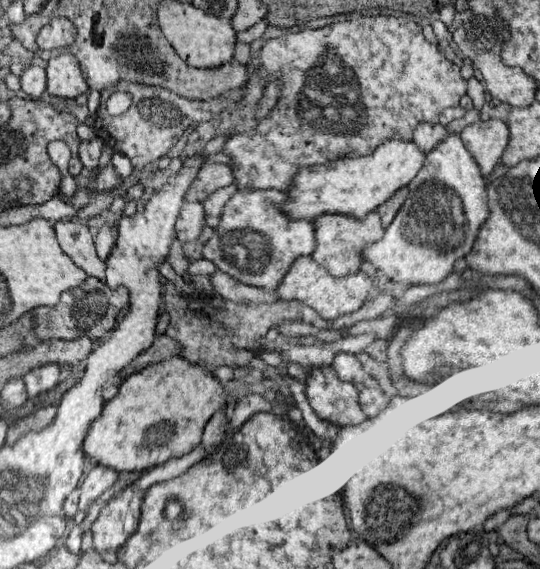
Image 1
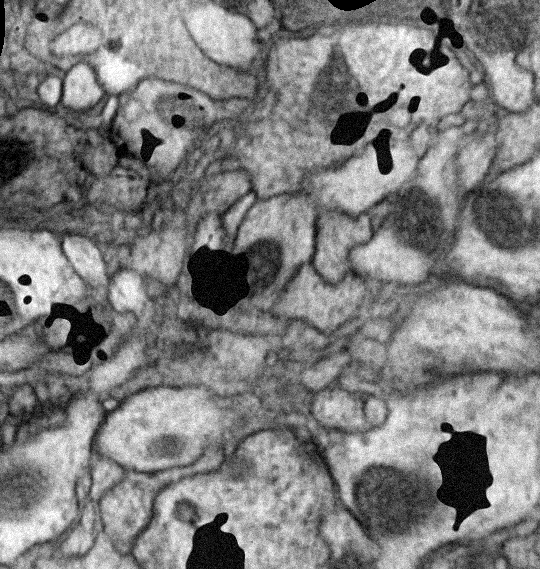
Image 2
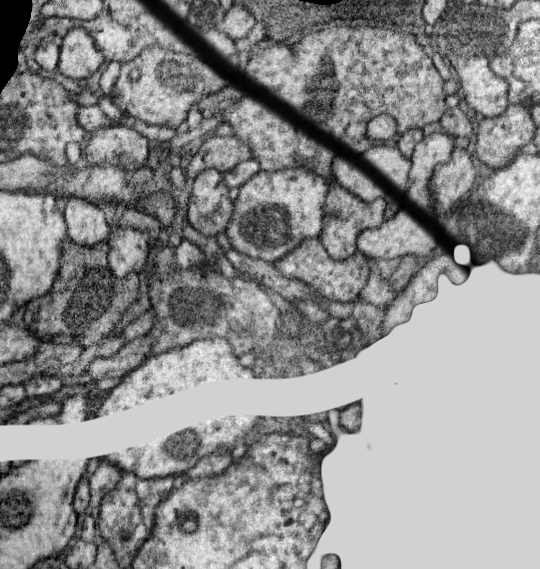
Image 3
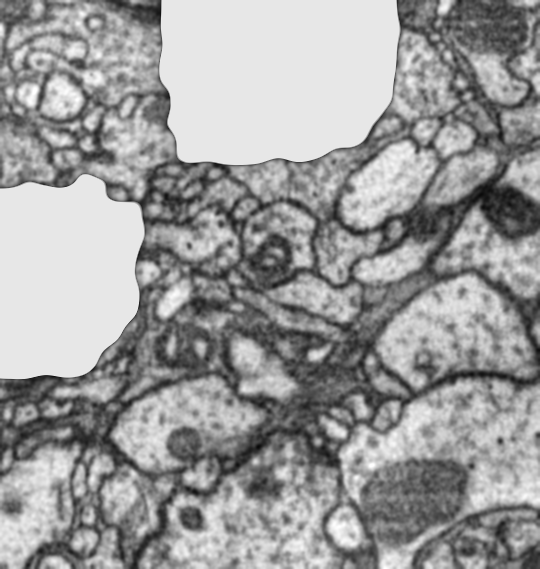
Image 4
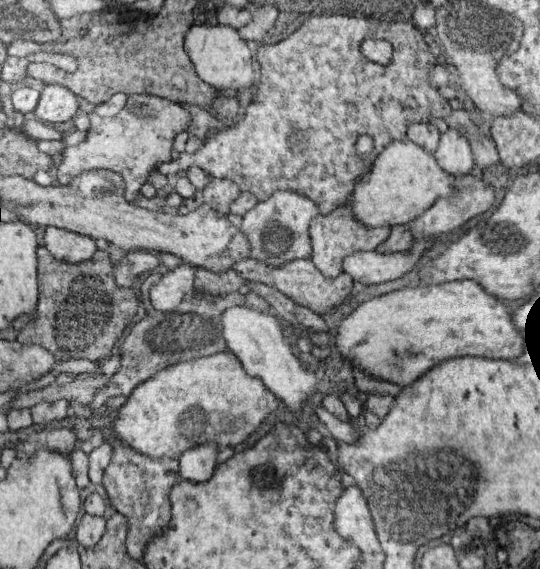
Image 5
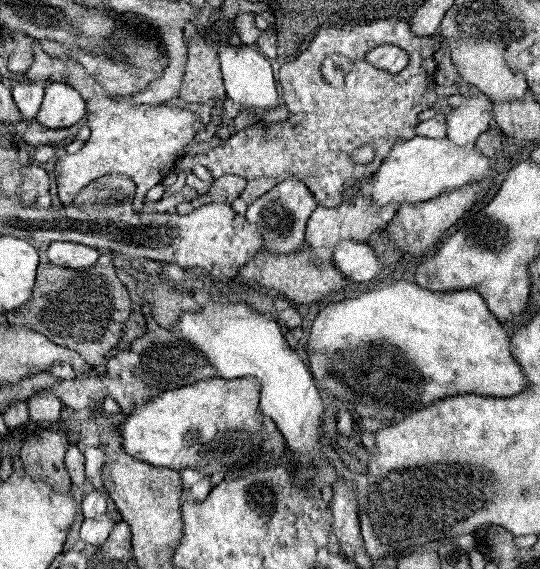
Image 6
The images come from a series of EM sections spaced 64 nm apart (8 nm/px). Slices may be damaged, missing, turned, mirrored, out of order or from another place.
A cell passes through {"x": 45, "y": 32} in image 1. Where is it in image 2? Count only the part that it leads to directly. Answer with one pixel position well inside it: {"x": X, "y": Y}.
{"x": 81, "y": 38}

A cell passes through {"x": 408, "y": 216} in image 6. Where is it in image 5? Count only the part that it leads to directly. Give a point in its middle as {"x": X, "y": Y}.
{"x": 472, "y": 197}

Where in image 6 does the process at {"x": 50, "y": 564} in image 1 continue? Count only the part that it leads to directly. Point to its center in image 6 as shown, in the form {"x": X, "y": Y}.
{"x": 97, "y": 531}

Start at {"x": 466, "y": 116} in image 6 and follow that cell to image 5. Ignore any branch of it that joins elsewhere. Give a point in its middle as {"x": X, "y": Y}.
{"x": 455, "y": 154}

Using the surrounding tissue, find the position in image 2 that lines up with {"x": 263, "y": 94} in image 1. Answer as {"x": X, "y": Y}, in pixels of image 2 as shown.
{"x": 278, "y": 96}

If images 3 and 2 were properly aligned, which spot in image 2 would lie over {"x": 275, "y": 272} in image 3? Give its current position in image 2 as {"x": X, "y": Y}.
{"x": 263, "y": 314}

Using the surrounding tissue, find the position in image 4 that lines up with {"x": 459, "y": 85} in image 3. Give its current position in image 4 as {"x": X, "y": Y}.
{"x": 478, "y": 81}

